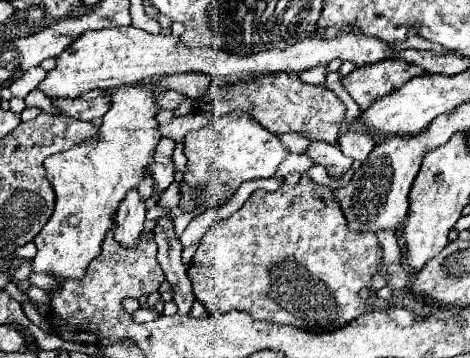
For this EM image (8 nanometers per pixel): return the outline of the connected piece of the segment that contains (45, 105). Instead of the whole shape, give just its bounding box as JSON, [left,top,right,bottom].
[25,89,61,114]

